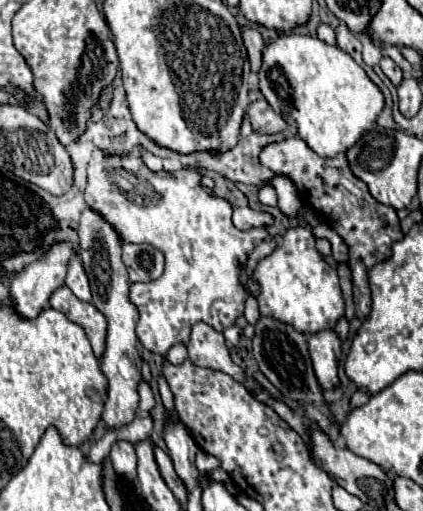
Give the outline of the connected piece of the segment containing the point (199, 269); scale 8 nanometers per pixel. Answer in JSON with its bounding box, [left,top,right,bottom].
[85,150,269,356]

